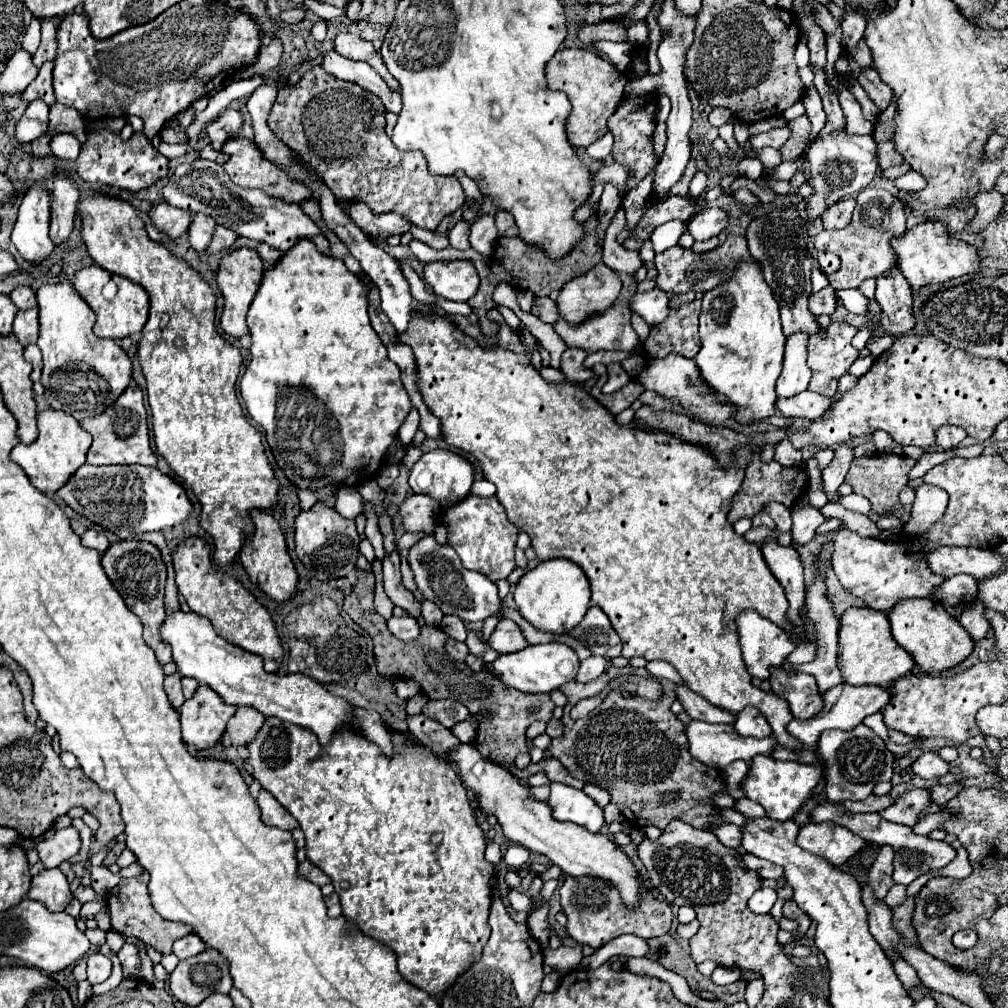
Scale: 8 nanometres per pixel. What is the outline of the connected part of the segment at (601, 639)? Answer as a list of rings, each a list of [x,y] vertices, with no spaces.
[[[590,606],[582,622],[574,626],[568,634],[574,636],[580,644],[584,644],[594,656],[604,658],[612,646],[620,644],[620,638],[614,632],[608,616],[598,606]]]

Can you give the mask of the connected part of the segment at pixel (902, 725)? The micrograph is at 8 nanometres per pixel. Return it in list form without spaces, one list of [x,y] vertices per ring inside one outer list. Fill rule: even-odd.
[[[978,662],[954,676],[908,674],[896,680],[894,686],[890,686],[890,692],[894,696],[886,708],[882,708],[888,728],[900,730],[912,738],[942,736],[956,746],[980,734],[976,712],[982,706],[1006,702],[1006,676],[1002,674],[1000,662]]]

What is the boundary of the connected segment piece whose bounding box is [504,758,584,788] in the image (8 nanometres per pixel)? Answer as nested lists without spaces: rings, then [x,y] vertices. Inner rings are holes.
[[[542,758],[540,762],[530,764],[526,770],[518,770],[514,764],[512,766],[504,766],[504,768],[510,770],[520,780],[527,780],[529,776],[536,774],[536,772],[544,772],[552,782],[562,782],[562,784],[568,784],[572,788],[584,788],[584,782],[572,778],[570,772],[566,772],[566,768],[562,766],[562,762],[558,762],[554,758]]]

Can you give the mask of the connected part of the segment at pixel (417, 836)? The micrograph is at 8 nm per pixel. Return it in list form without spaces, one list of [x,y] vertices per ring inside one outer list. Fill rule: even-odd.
[[[274,718],[264,722],[258,736],[248,744],[248,750],[250,750],[248,764],[252,768],[252,776],[298,820],[306,838],[306,856],[314,866],[318,866],[332,880],[334,892],[340,896],[344,916],[352,920],[366,936],[378,938],[382,944],[388,944],[396,952],[396,956],[400,956],[400,974],[404,976],[404,980],[428,992],[436,1000],[442,998],[448,992],[448,988],[452,988],[454,982],[468,968],[472,968],[474,962],[478,962],[478,958],[482,956],[482,948],[490,938],[488,916],[492,908],[492,890],[494,890],[494,874],[496,874],[494,864],[484,858],[486,838],[474,818],[472,800],[468,796],[468,790],[462,786],[458,774],[444,760],[438,760],[426,748],[414,746],[406,736],[400,734],[396,734],[396,756],[386,758],[386,754],[380,748],[376,748],[372,742],[364,740],[362,736],[350,730],[336,732],[332,742],[322,746],[314,736],[314,732],[302,730],[300,726],[286,724],[284,720],[274,720]]]

